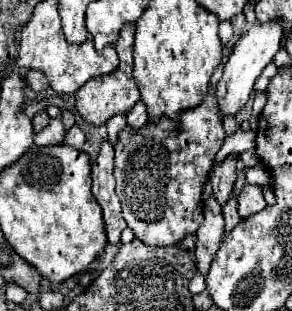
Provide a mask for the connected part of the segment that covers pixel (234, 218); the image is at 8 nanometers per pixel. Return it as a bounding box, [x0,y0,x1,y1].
[222,194,242,236]

